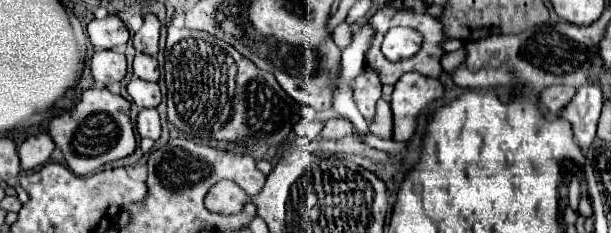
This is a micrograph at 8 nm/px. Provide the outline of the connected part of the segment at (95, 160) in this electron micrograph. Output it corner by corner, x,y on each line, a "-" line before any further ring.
84,89
78,103
70,111
50,121
48,133
56,147
62,149
66,165
78,175
88,175
106,163
130,155
136,149
134,129
130,123
130,103
122,95
114,95
108,89

